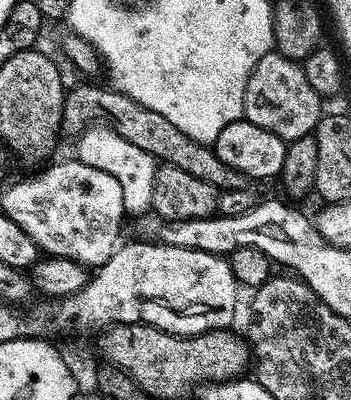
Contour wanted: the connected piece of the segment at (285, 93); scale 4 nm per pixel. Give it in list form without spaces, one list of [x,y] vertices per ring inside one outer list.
[[[274,51],[263,55],[263,59],[255,63],[251,79],[247,79],[244,120],[255,123],[255,127],[263,127],[263,131],[279,135],[288,143],[310,136],[316,130],[323,116],[321,104],[323,98],[315,91],[315,87],[311,87],[311,83],[307,83],[304,68],[298,62]]]

